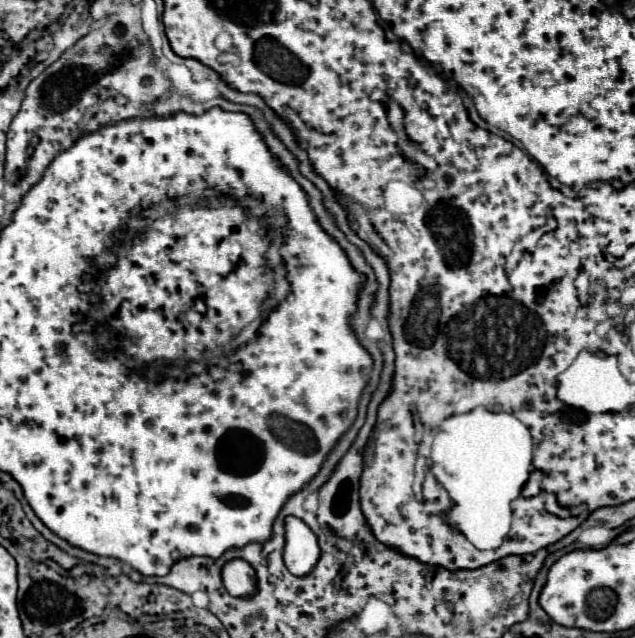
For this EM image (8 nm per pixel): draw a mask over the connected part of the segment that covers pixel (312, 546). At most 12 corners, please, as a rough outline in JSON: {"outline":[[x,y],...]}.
{"outline":[[286,518],[284,562],[294,576],[318,564],[316,534]]}

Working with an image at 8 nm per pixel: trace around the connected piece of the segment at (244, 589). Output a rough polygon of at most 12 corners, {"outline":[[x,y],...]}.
{"outline":[[230,560],[222,570],[232,596],[250,598],[256,590],[254,568]]}

